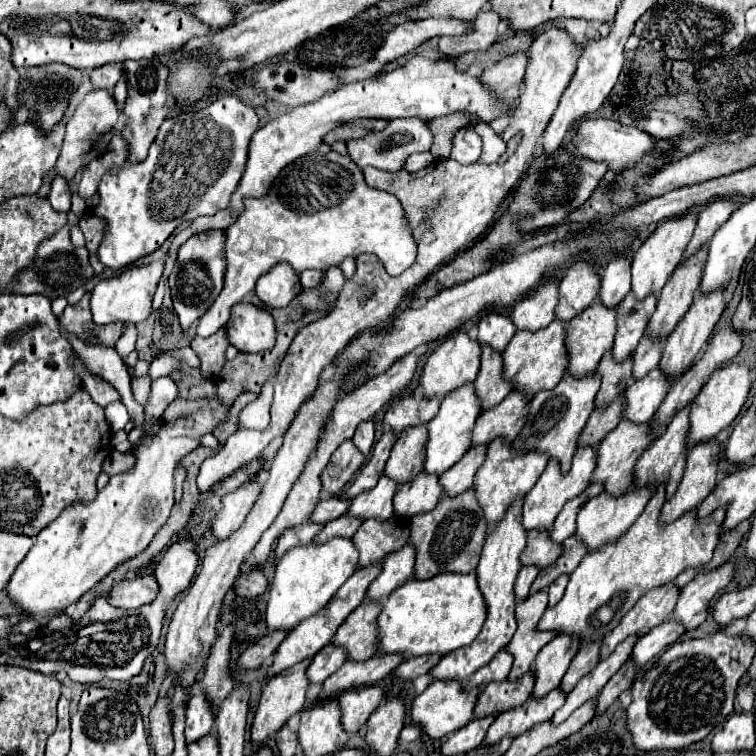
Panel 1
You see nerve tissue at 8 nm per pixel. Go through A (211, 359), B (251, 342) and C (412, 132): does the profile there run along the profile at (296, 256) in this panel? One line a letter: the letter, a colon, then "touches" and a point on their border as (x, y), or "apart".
A: touches (211, 334)
B: touches (230, 311)
C: touches (354, 161)

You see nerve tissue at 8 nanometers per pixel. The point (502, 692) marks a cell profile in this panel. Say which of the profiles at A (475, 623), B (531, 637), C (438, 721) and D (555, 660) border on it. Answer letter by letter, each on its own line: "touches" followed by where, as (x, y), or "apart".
A: apart
B: touches (519, 676)
C: touches (475, 702)
D: touches (534, 681)

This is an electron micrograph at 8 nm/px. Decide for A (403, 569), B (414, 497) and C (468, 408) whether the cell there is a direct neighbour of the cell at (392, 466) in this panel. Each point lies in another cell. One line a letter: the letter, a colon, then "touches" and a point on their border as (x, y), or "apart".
A: apart
B: touches (411, 478)
C: touches (426, 446)

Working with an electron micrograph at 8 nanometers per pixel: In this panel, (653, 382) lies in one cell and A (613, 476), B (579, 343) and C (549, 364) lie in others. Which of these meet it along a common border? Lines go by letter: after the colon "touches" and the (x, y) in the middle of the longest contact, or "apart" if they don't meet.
A: touches (636, 422)
B: apart
C: apart

